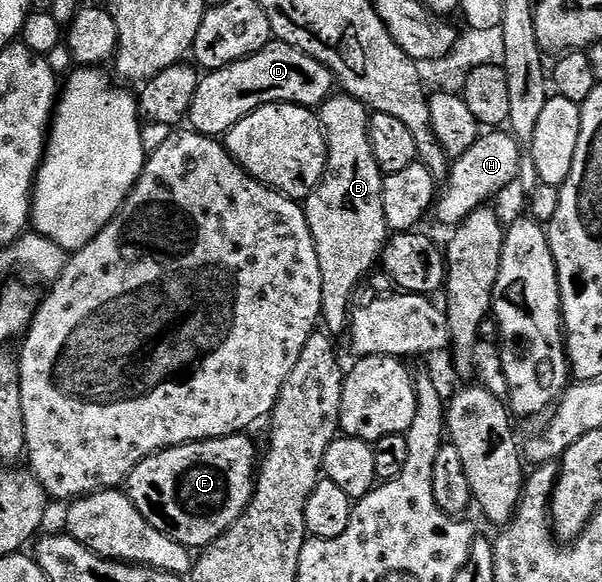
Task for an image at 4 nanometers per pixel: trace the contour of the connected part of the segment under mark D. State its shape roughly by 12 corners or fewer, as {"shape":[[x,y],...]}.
{"shape":[[273,41],[207,72],[187,122],[223,137],[271,103],[316,109],[328,68]]}

